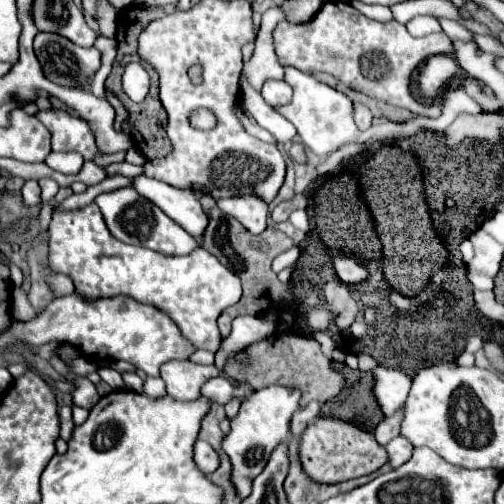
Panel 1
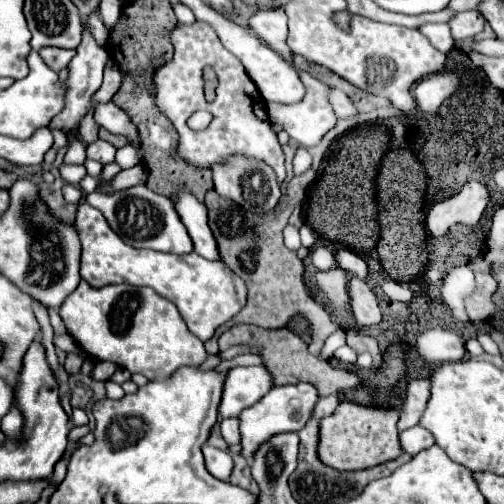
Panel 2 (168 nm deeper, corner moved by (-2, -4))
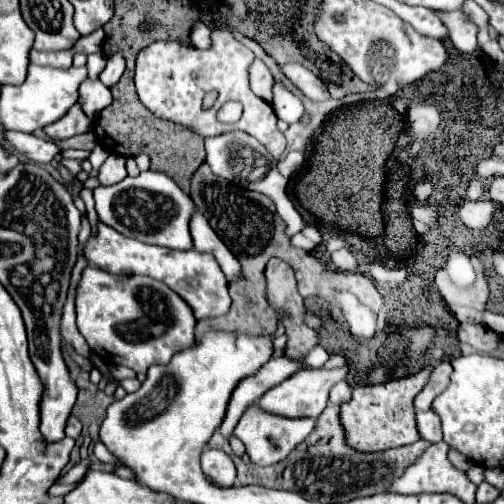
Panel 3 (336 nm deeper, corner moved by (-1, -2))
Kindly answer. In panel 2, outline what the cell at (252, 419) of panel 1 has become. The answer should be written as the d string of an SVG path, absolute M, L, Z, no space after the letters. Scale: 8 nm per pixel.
M309 382L273 386L257 404L243 410L239 416L239 420L241 420L241 456L251 462L255 452L259 450L259 444L267 442L271 436L301 430L307 424L307 420L311 418L311 412L313 412L313 406L317 400L319 400L317 388Z

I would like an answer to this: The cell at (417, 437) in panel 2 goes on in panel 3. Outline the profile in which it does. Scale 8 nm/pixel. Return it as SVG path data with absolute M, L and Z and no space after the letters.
M432 408L424 410L422 414L416 414L416 420L418 420L418 432L424 440L428 440L428 442L440 442L442 440L440 418Z

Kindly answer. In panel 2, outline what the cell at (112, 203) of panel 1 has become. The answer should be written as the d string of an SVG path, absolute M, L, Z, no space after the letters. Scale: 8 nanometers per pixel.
M133 186L121 192L113 192L113 194L93 192L87 196L87 204L97 208L105 216L113 232L117 232L119 238L133 248L151 248L151 250L171 252L171 254L193 252L193 242L183 222L179 220L173 208L173 202L167 200L167 196L151 192L147 186Z

